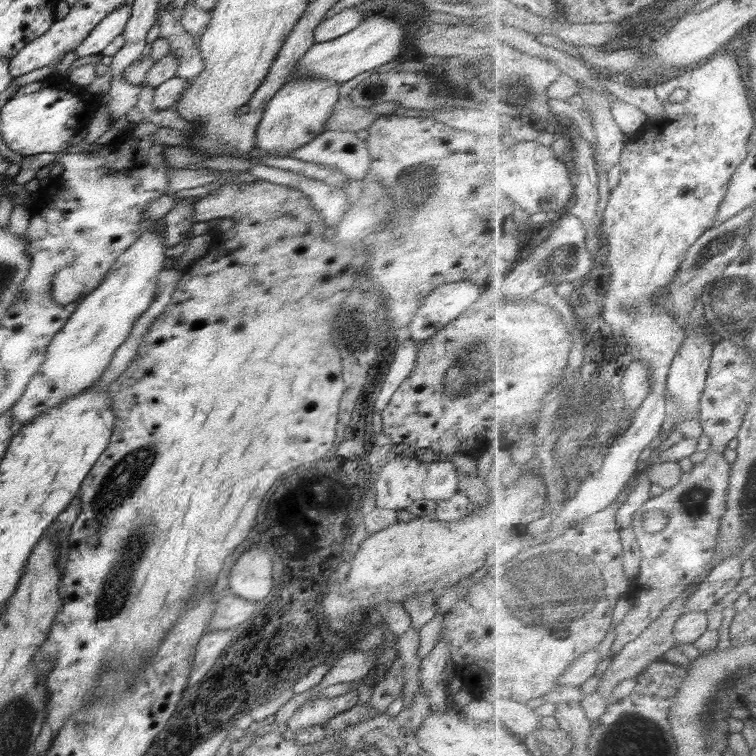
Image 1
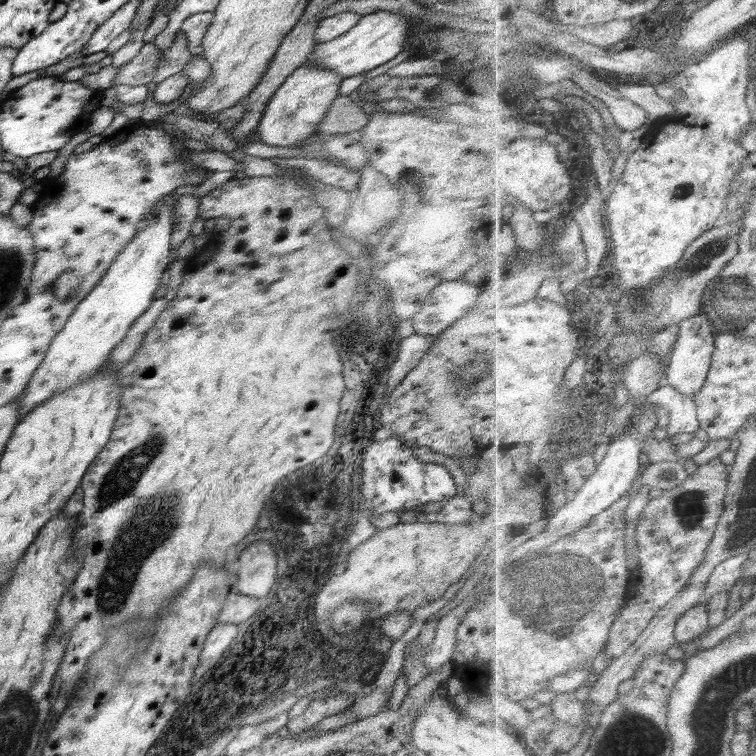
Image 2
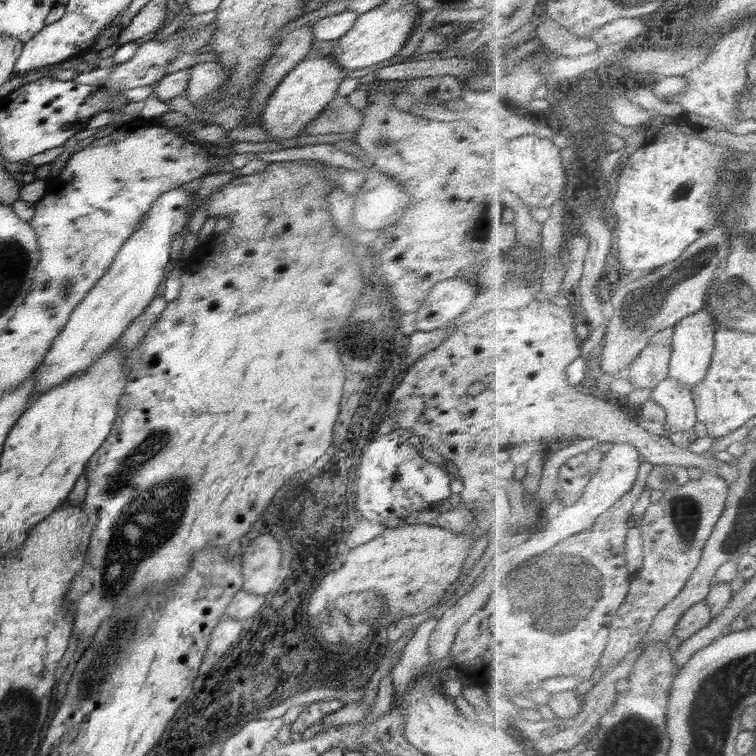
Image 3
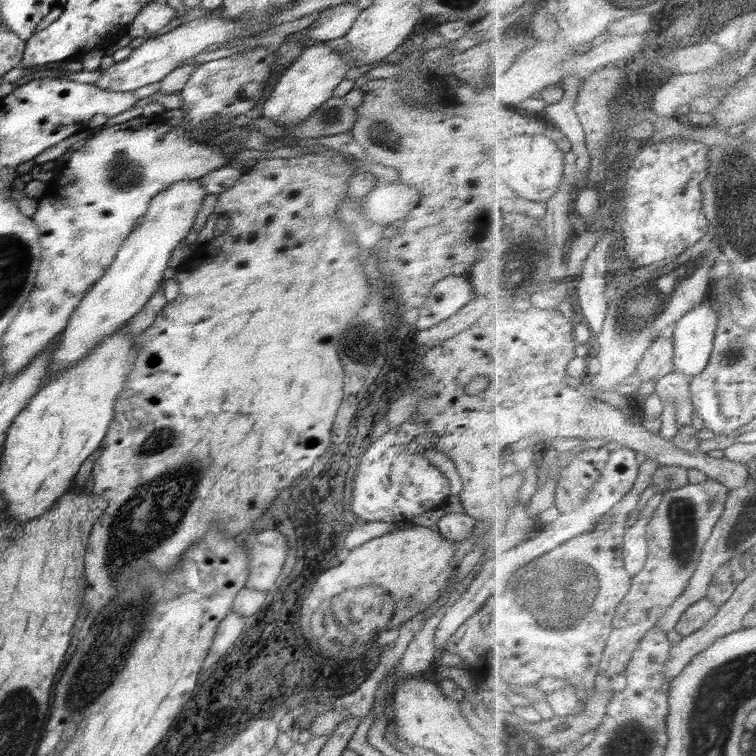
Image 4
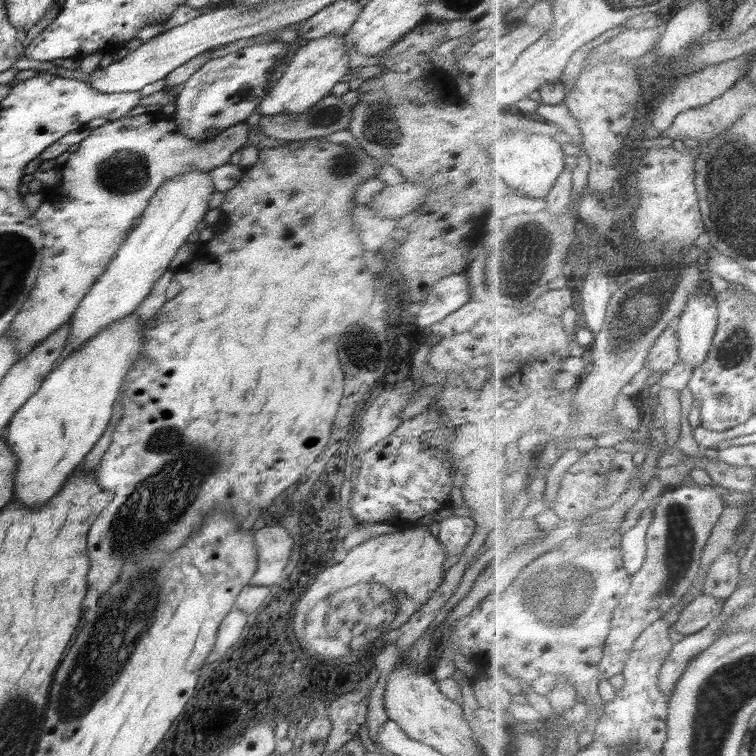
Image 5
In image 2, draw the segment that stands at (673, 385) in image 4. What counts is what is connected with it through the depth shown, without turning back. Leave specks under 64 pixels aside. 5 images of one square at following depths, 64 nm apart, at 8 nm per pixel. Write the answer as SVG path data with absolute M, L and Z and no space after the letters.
M665 382L647 400L656 401L669 412L669 436L682 433L695 434L696 436L701 430L700 428L703 428L699 417L699 406L695 398L682 394L671 383Z

